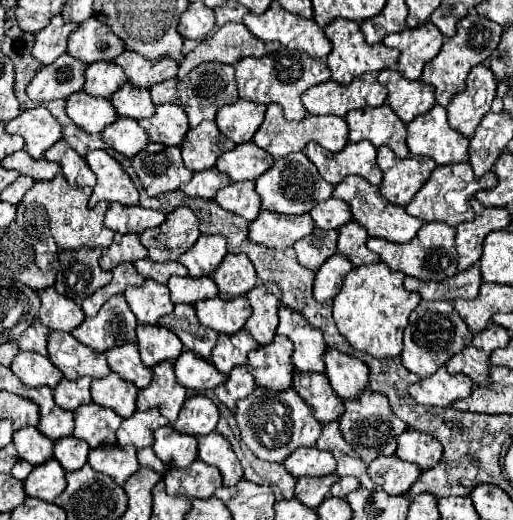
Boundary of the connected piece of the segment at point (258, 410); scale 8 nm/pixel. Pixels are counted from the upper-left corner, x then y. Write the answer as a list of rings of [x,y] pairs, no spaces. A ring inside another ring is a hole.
[[[256,387],[248,397],[238,401],[234,415],[240,427],[240,437],[248,449],[258,459],[270,463],[282,463],[298,447],[314,447],[322,433],[322,425],[314,419],[312,409],[292,387],[286,391],[268,391],[264,387]]]

